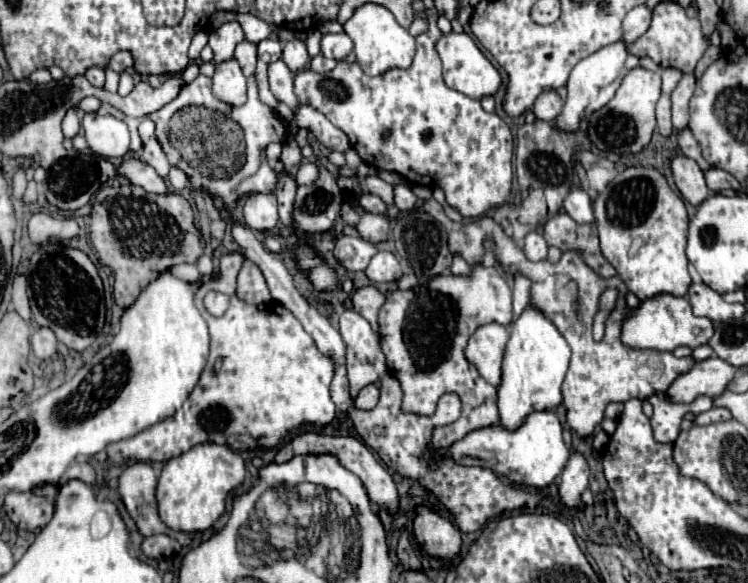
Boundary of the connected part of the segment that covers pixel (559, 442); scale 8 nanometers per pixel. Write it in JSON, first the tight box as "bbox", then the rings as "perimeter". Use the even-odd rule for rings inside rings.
{"bbox":[450,411,568,487],"perimeter":[[[536,411],[526,415],[524,423],[518,429],[506,429],[502,425],[482,427],[470,431],[464,439],[456,441],[450,451],[454,461],[462,461],[466,457],[478,459],[478,465],[494,469],[498,475],[508,477],[514,483],[530,485],[530,487],[548,487],[564,469],[568,461],[568,449],[562,439],[562,425],[552,411]]]}

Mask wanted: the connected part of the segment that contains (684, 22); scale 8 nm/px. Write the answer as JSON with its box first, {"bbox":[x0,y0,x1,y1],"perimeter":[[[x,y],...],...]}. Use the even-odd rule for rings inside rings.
{"bbox":[630,1,708,73],"perimeter":[[[660,1],[656,5],[656,13],[654,13],[650,29],[646,31],[646,35],[636,39],[634,45],[630,45],[630,53],[636,55],[636,57],[648,55],[660,67],[674,67],[682,73],[692,73],[696,63],[700,61],[700,57],[704,55],[708,41],[704,39],[704,35],[700,31],[700,21],[696,17],[692,17],[692,39],[690,39],[690,45],[688,45],[688,39],[684,39],[684,37],[688,37],[688,27],[690,27],[690,19],[688,19],[682,5],[678,5],[674,1]]]}

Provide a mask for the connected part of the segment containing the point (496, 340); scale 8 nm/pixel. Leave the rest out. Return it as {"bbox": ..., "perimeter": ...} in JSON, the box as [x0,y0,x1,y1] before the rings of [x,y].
{"bbox":[466,323,508,387],"perimeter":[[[498,323],[482,325],[468,341],[466,357],[476,365],[478,373],[494,387],[500,385],[504,347],[508,341],[508,329]]]}

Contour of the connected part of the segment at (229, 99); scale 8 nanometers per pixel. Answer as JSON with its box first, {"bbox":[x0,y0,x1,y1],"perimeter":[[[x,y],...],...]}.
{"bbox":[212,59,246,105],"perimeter":[[[236,59],[216,65],[212,77],[212,93],[228,105],[242,105],[246,101],[246,77]]]}

